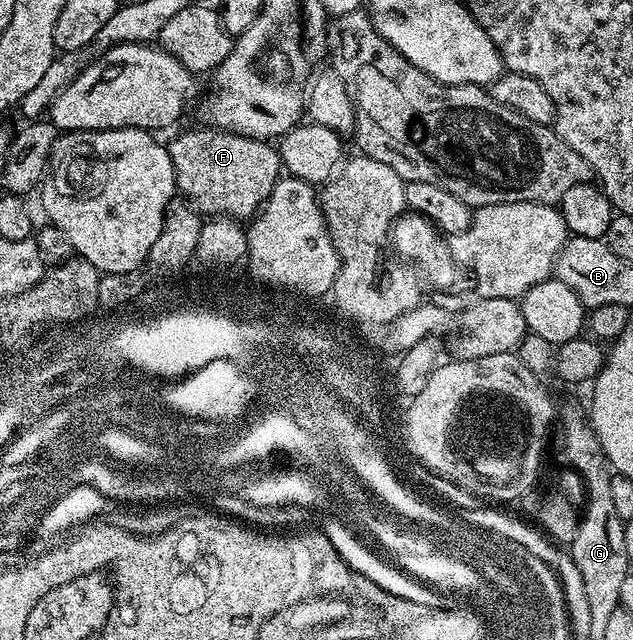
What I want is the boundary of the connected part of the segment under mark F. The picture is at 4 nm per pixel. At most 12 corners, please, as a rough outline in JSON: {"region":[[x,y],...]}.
{"region":[[192,128],[167,145],[179,195],[248,222],[282,176],[267,140]]}

